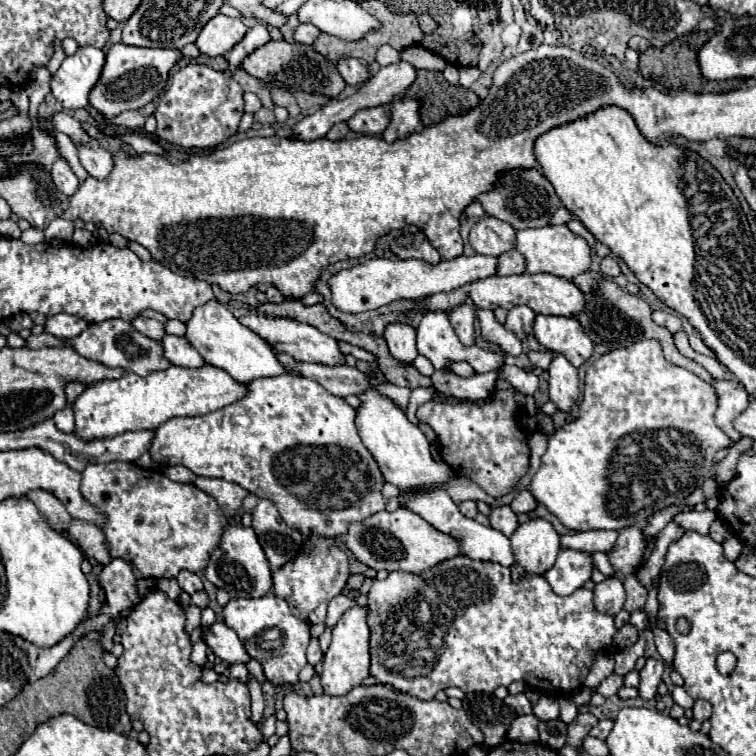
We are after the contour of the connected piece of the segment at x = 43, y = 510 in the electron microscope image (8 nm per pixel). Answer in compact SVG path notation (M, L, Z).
M32 490L26 494L28 500L32 500L36 504L36 508L40 510L40 514L46 518L46 522L56 530L56 532L66 532L70 526L70 516L64 508L64 504L50 492L44 490Z

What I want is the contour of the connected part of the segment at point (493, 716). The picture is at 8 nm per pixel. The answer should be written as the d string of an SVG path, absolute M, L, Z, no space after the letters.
M470 692L462 700L462 708L468 712L470 720L482 730L484 744L488 748L498 746L510 726L512 712L504 706L502 700L498 700L494 694L476 694Z

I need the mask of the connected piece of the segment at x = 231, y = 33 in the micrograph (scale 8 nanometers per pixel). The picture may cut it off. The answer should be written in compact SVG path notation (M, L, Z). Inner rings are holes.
M224 14L214 16L198 34L196 46L206 56L224 56L246 34L246 26L240 18L228 18Z

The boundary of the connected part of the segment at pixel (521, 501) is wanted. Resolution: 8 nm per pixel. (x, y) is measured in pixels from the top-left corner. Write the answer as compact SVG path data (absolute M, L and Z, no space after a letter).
M522 490L522 492L512 500L510 508L512 508L516 514L520 514L520 512L530 512L530 510L536 508L536 500L534 500L534 496L532 496L528 490Z

